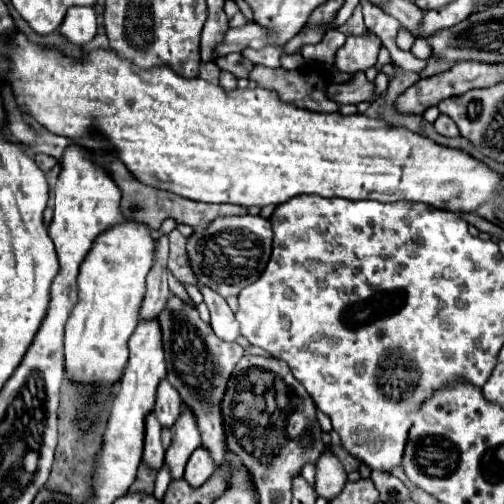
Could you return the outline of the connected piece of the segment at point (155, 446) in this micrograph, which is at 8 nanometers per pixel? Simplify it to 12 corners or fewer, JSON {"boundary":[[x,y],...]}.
{"boundary":[[155,413],[145,419],[143,461],[161,469],[165,449]]}

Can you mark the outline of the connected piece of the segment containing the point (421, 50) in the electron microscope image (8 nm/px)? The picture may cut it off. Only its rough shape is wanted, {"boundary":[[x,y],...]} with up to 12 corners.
{"boundary":[[417,39],[410,52],[427,60],[432,55],[431,45]]}

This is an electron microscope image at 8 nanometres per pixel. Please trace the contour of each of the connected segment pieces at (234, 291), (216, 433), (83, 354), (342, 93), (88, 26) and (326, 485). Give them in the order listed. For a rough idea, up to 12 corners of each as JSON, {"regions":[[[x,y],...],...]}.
{"regions":[[[217,217],[187,237],[187,259],[221,297],[265,271],[271,223]],[[171,297],[159,315],[167,379],[197,415],[217,465],[219,413],[239,343]],[[151,227],[103,231],[79,271],[65,369],[121,379],[153,267]],[[359,71],[331,83],[327,95],[341,105],[373,101],[375,83]],[[71,7],[59,27],[73,45],[97,33],[93,7]],[[329,445],[317,459],[313,487],[327,501],[341,493],[347,473]]]}

